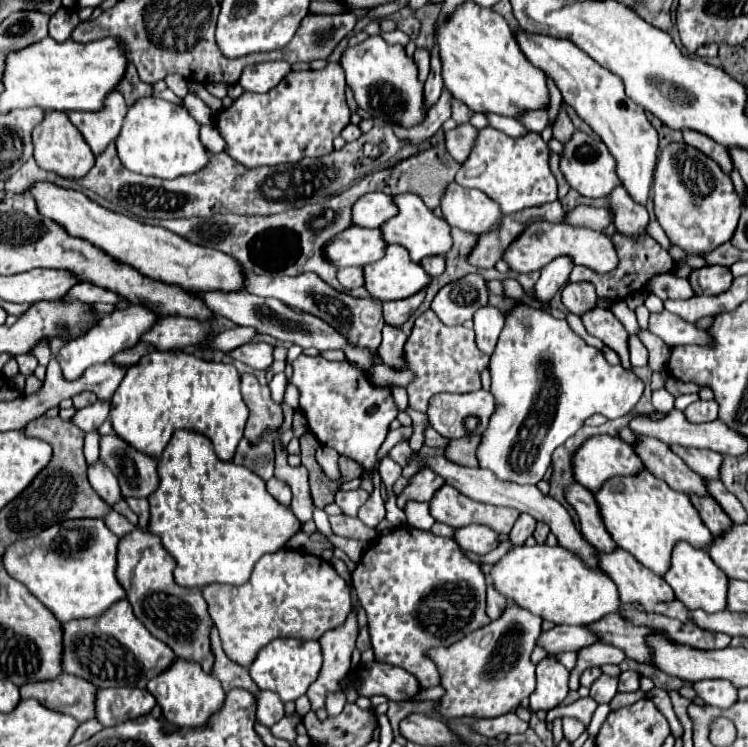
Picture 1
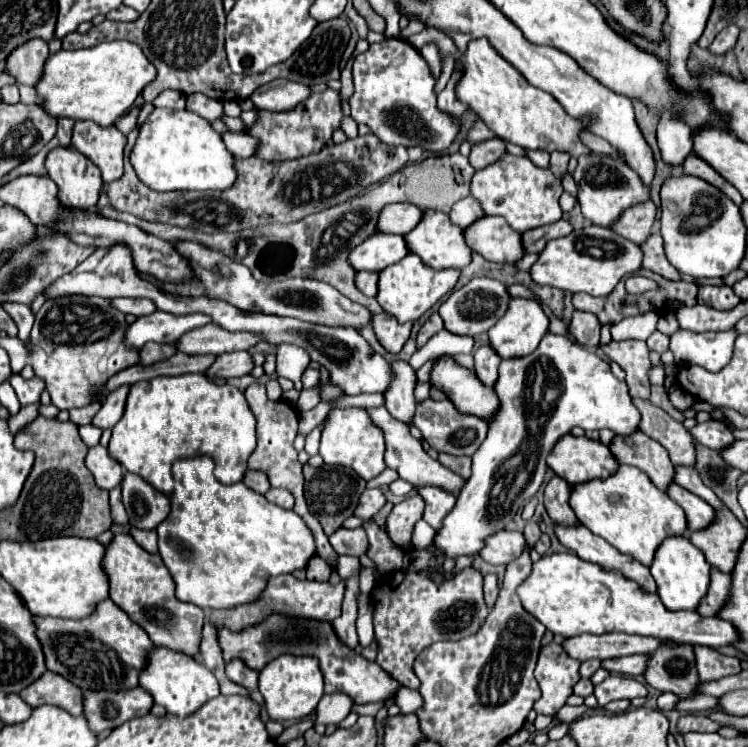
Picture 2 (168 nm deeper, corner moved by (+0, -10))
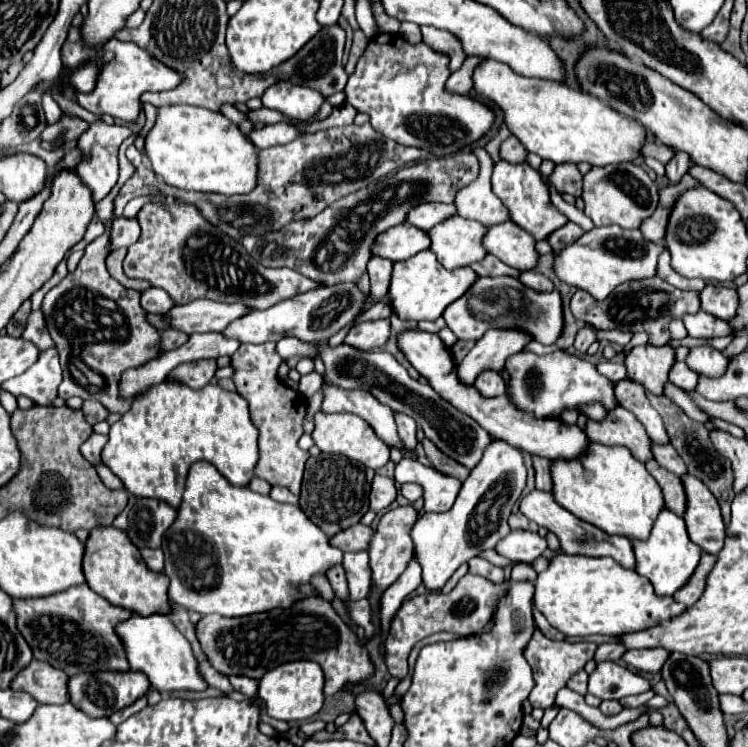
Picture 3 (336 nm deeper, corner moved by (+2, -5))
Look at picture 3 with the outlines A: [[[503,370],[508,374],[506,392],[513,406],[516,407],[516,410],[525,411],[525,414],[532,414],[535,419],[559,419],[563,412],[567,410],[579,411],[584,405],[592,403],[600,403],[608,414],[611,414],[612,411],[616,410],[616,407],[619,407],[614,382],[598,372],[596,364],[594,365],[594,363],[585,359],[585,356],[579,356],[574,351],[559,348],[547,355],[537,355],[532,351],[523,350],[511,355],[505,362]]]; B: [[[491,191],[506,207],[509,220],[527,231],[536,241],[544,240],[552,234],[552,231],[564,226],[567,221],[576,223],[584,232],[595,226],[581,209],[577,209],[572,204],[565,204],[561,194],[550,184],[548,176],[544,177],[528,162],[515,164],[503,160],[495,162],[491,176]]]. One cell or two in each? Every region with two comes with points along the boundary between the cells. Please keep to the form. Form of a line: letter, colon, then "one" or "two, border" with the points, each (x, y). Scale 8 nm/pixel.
A: one
B: two, border (544, 177), (543, 180), (549, 187), (551, 202), (568, 220)

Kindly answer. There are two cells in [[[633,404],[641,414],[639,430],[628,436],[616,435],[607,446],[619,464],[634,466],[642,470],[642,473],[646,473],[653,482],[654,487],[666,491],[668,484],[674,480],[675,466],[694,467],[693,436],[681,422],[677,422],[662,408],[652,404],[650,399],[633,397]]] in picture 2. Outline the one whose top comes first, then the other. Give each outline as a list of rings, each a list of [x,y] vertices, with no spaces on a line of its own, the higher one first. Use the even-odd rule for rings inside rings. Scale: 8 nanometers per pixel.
[[[633,397],[633,404],[641,414],[639,430],[666,449],[672,465],[694,467],[695,448],[689,430],[650,399]]]
[[[642,430],[628,436],[616,435],[607,446],[619,464],[642,470],[659,490],[666,491],[674,480],[675,465],[672,465],[666,449]]]

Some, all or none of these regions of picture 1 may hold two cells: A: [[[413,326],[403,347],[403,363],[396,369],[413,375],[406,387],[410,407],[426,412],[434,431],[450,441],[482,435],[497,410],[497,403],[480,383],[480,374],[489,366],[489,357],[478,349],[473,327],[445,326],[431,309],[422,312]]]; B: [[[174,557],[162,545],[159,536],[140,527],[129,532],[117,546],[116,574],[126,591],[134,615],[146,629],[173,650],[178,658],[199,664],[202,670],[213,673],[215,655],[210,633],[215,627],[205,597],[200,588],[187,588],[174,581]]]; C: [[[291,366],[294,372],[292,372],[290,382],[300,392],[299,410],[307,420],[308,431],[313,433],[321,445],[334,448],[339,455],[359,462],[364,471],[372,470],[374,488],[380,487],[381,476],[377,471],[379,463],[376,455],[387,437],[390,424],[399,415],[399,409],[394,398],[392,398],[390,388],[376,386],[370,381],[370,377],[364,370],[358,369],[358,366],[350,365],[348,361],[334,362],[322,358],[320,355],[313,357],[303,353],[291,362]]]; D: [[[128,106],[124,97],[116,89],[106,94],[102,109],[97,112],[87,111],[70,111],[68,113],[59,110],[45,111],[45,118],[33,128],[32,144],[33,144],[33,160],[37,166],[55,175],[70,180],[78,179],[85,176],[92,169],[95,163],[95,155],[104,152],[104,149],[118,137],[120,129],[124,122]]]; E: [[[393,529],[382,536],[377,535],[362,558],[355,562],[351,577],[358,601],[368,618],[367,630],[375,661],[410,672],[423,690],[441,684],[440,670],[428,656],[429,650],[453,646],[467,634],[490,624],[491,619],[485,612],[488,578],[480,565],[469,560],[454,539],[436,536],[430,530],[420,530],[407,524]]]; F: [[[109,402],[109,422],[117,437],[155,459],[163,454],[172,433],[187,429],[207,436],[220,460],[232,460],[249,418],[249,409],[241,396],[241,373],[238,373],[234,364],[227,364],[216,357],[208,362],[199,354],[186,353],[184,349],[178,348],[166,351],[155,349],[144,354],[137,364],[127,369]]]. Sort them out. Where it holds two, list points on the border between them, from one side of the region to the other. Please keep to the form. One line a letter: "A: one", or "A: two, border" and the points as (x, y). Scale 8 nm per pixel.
A: two, border (481, 389), (468, 392), (435, 393), (428, 401), (427, 412)
B: one
C: one
D: two, border (67, 113), (69, 121), (95, 154)
E: one
F: one

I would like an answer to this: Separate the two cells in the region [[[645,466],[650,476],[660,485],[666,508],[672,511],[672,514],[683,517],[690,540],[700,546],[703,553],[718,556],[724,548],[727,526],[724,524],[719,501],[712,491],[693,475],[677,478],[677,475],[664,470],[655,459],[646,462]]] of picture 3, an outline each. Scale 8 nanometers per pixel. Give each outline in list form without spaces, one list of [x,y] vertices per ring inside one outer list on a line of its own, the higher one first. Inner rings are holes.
[[[655,459],[646,462],[645,466],[650,476],[660,485],[666,508],[672,511],[672,514],[684,518],[687,507],[687,496],[682,478],[677,478],[677,475],[664,470],[664,467],[659,465]]]
[[[693,475],[682,478],[687,496],[684,521],[692,542],[702,548],[703,553],[718,556],[724,548],[726,524],[719,501],[706,484]]]

